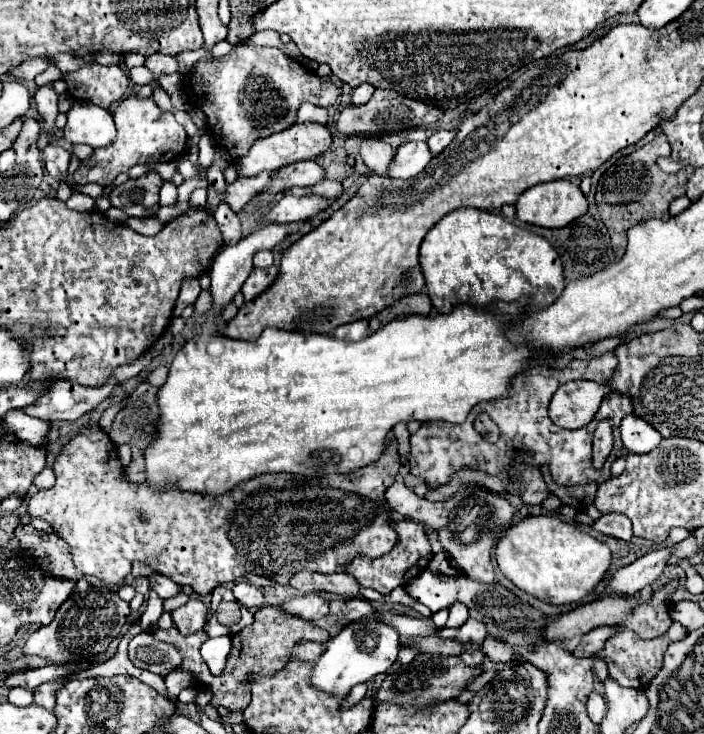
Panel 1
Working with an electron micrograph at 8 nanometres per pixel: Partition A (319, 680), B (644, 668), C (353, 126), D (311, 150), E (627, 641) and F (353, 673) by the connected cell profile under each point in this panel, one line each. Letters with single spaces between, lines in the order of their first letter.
A F
B E
C
D

